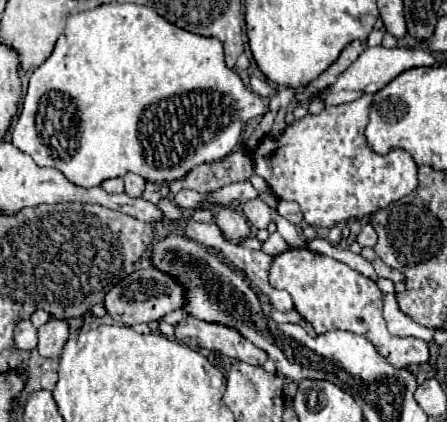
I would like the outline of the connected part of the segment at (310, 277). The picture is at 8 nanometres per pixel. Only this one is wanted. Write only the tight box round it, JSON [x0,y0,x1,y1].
[270,250,430,366]

